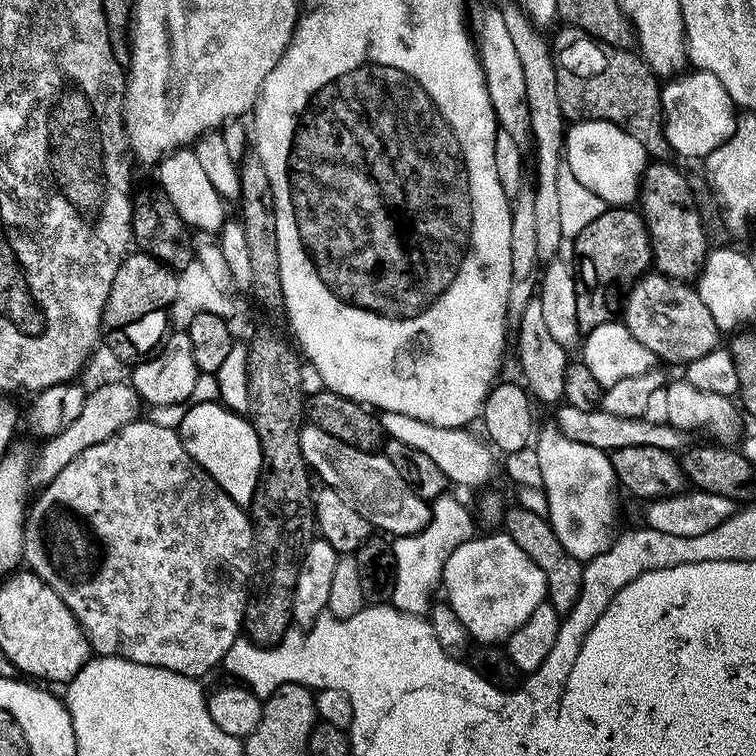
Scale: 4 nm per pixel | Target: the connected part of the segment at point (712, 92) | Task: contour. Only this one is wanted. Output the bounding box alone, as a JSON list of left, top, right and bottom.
[660,70,738,158]

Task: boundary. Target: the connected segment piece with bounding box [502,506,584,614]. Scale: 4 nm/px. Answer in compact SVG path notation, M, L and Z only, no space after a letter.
M508 506L502 513L503 522L502 528L506 535L514 542L518 542L518 546L522 546L522 550L530 558L530 562L534 562L534 566L538 566L538 570L542 570L542 574L546 578L546 590L548 591L547 603L555 606L556 611L561 614L569 612L575 604L579 588L582 586L584 564L575 560L561 546L547 515L534 510L526 510L519 506Z

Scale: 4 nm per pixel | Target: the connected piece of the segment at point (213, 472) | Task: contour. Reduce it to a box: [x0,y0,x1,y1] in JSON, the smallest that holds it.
[178,402,262,509]

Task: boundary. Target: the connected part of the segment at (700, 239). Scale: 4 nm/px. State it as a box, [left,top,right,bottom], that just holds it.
[638,162,710,281]

